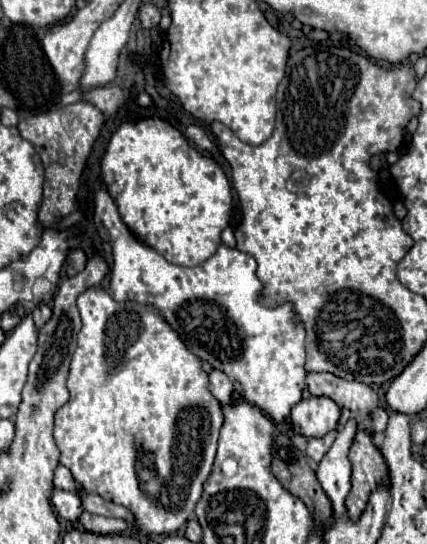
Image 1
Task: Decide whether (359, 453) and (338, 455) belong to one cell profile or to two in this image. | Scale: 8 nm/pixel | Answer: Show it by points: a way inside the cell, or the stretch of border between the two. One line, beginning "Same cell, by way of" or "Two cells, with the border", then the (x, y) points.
Two cells, with the border (347, 514), (345, 501), (346, 496), (351, 490), (352, 469), (349, 451), (352, 447), (357, 427), (361, 423)

